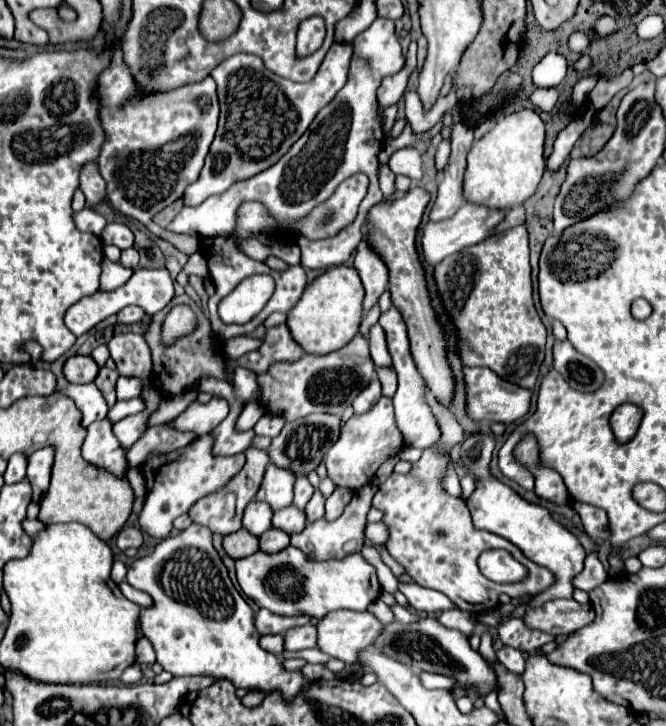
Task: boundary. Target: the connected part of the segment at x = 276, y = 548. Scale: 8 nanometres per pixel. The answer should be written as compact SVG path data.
M269 529L259 537L259 549L265 553L279 553L289 547L289 535L283 535L283 531Z

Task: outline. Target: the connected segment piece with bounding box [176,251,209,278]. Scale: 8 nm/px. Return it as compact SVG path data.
M199 251L189 257L183 270L176 278L188 278L193 272L205 272L206 276L209 274L207 259L205 255Z

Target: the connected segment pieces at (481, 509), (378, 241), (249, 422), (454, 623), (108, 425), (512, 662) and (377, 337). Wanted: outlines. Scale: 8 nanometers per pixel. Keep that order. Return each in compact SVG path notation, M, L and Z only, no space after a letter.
M477 431L477 433L467 435L465 441L461 443L463 467L473 475L475 485L477 485L473 495L467 499L467 507L471 511L473 525L477 529L485 529L485 531L503 535L505 539L515 543L525 553L525 557L529 557L531 561L535 561L541 567L547 567L555 577L553 585L547 591L535 595L529 603L517 605L511 611L511 615L503 615L499 609L495 609L495 611L487 611L479 617L481 623L485 623L489 627L499 627L503 621L513 619L513 617L523 617L529 609L537 609L551 599L559 599L559 597L569 599L573 593L573 577L583 571L583 561L585 561L587 553L577 539L575 539L575 543L567 543L567 529L563 525L559 525L557 521L553 521L545 507L521 499L509 485L505 485L497 477L493 477L493 473L489 469L493 449L495 449L495 435L493 433Z
M409 187L409 191L403 197L397 197L393 201L379 201L373 205L367 213L365 223L365 235L363 239L373 247L373 251L383 259L383 263L389 269L389 293L393 305L399 309L407 331L411 339L411 351L413 359L419 367L419 373L423 375L427 387L433 391L433 395L447 407L451 407L453 397L453 377L451 369L445 359L445 337L443 329L437 325L435 311L429 303L429 293L425 289L425 277L423 267L419 263L417 247L415 247L415 233L421 223L423 211L429 203L429 193L421 187Z
M247 403L237 419L237 429L247 431L253 429L253 425L263 417L263 411L259 411L259 403Z
M453 609L453 611L443 611L439 615L439 623L443 623L445 627L451 627L451 629L457 629L461 631L463 635L471 635L473 631L473 619L471 619L471 613L467 611L461 611L461 609Z
M105 417L87 427L87 439L83 443L83 459L109 469L115 475L125 475L129 469L125 449L113 435L113 423Z
M501 647L497 649L497 659L501 661L503 667L507 667L511 673L523 673L525 671L525 659L519 649L513 647Z
M377 325L371 327L371 333L369 333L369 351L371 351L371 359L377 367L391 367L391 355L387 351L387 343L385 343L385 335L383 335L383 329Z

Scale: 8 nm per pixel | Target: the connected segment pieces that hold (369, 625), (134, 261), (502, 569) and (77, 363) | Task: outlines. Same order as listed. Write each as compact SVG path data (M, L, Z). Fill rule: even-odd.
M331 611L315 625L317 649L351 665L355 653L371 647L379 627L383 627L383 623L379 623L369 611Z
M129 247L121 253L121 261L119 261L123 267L131 267L135 269L139 265L139 251L135 247Z
M485 551L479 557L479 569L495 583L517 583L527 577L527 567L515 561L507 551Z
M73 355L63 365L63 375L69 383L91 383L99 367L89 355Z

